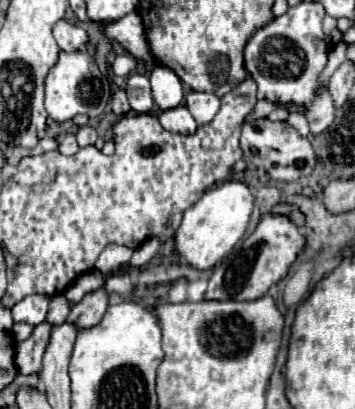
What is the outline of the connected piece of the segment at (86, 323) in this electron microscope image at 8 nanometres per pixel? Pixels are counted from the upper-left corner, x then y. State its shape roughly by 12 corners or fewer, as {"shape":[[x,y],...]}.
{"shape":[[105,288],[85,294],[67,322],[91,328],[109,308]]}

